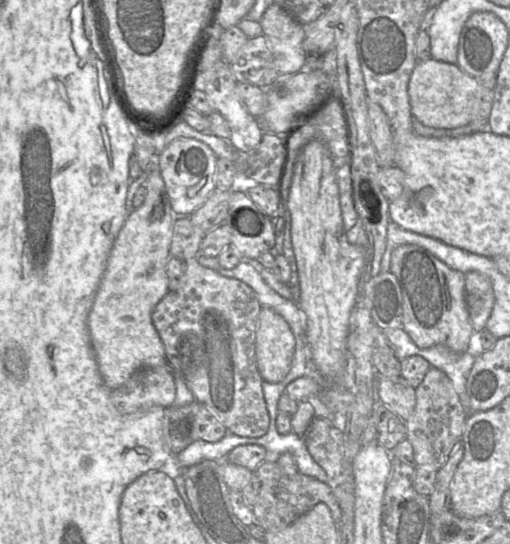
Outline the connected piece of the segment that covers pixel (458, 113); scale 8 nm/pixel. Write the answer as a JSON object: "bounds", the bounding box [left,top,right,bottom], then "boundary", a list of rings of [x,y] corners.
{"bounds":[408,59,481,129],"boundary":[[[435,59],[418,62],[408,86],[414,118],[427,127],[455,129],[468,125],[481,106],[481,82],[465,73],[457,64]]]}

